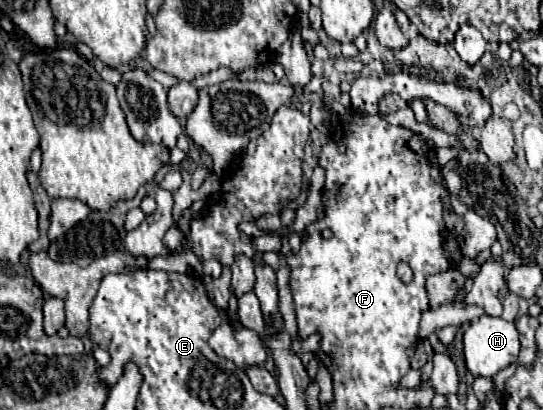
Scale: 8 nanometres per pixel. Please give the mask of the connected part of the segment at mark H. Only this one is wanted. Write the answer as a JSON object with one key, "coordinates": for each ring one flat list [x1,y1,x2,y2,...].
{"coordinates":[[484,314,476,322,472,322,464,332,466,366,474,376,494,376,498,370,514,364,518,360,518,352,520,352,518,330,514,322,508,322,504,318,494,318]]}

